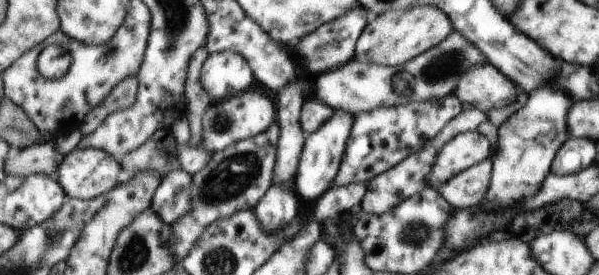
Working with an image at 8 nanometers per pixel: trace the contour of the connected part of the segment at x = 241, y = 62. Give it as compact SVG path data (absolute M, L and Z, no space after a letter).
M229 50L211 53L201 72L202 84L213 102L240 94L248 89L252 79L252 71L242 54Z

